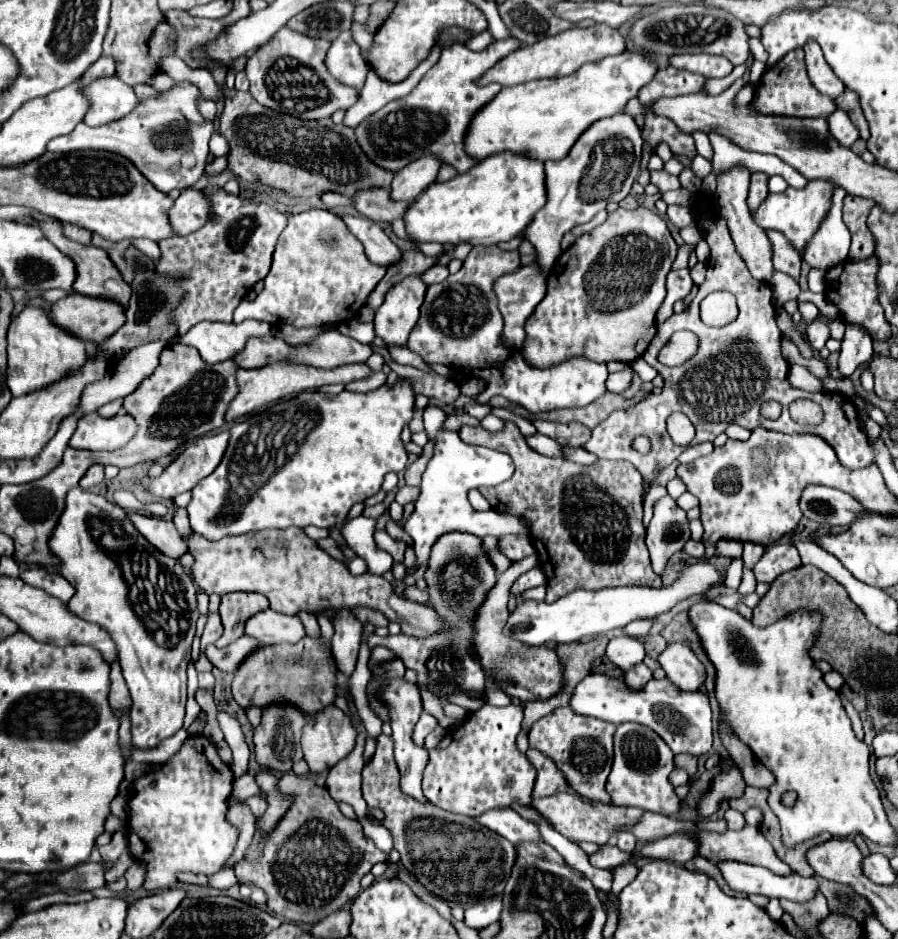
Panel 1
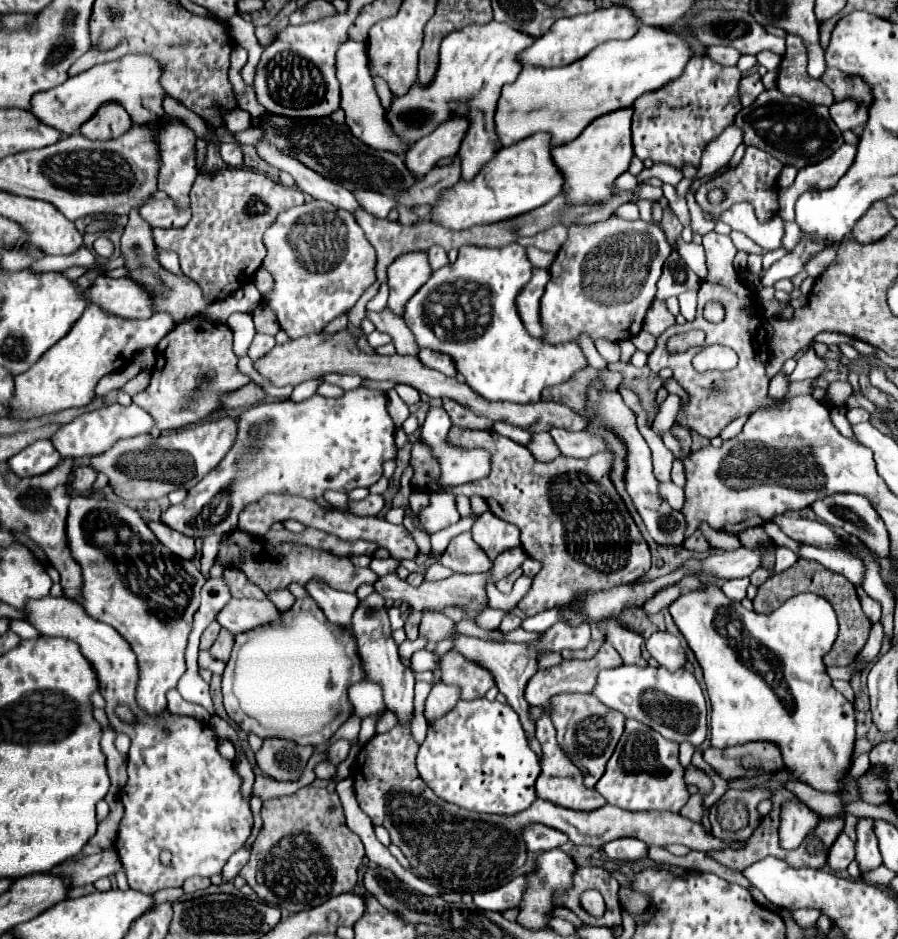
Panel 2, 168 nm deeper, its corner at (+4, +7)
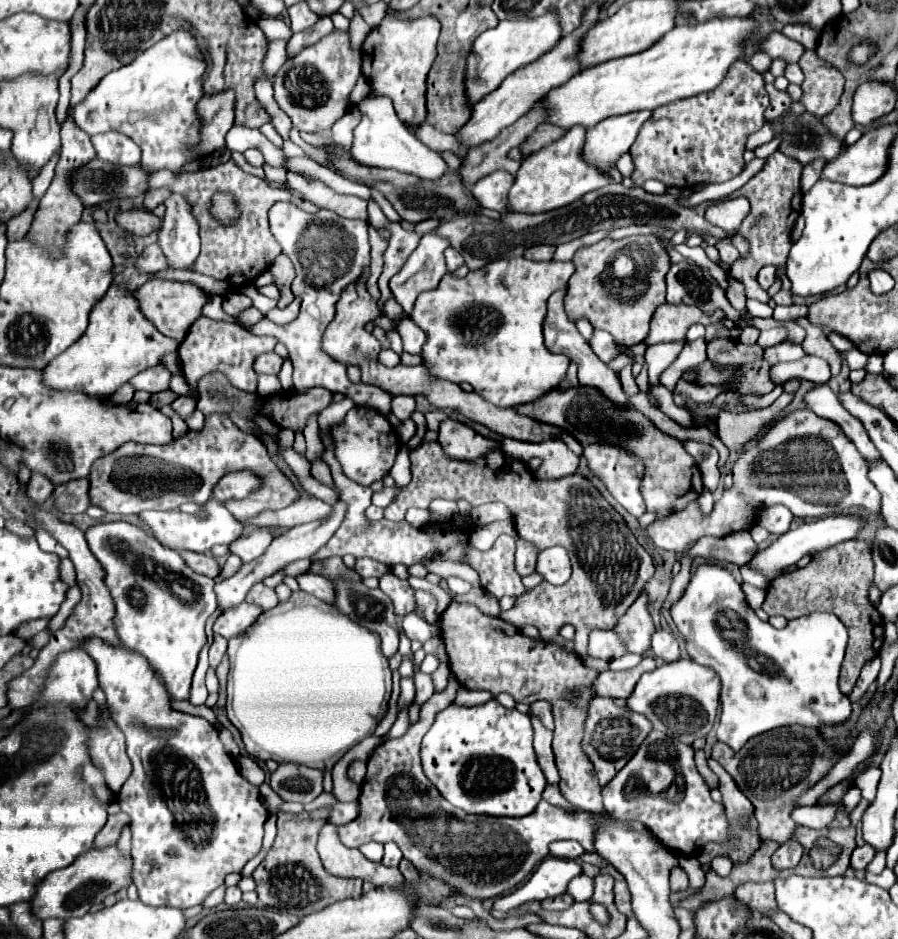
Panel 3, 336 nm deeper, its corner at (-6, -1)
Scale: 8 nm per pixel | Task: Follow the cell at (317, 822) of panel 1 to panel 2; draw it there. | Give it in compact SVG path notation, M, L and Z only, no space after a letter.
M312 784L304 786L290 796L264 800L260 818L260 834L254 840L248 864L240 870L240 876L260 900L280 910L300 912L354 890L356 868L366 854L362 840L346 826L336 792Z

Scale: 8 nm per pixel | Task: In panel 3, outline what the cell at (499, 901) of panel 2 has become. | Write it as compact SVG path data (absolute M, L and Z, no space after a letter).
M548 856L542 860L542 864L534 870L532 878L518 890L514 890L508 896L494 900L494 910L510 912L512 908L518 908L530 900L546 900L554 896L562 896L568 890L568 884L572 878L582 876L582 866L574 860L566 858L554 858Z

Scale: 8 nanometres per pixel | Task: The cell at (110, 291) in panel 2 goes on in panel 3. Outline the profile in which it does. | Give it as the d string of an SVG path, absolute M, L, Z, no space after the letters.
M148 280L140 290L136 290L136 298L140 300L142 312L148 320L164 334L174 338L178 344L184 340L186 330L194 320L200 318L204 304L210 300L210 294L190 282L174 282L174 280Z

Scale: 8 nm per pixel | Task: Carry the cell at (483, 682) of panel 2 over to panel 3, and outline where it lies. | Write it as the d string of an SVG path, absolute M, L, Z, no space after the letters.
M452 602L440 616L440 630L446 644L450 670L464 688L488 690L494 696L500 692L510 692L514 700L522 704L536 700L546 700L552 704L556 724L552 750L560 770L560 792L578 810L600 812L602 788L590 758L580 746L588 704L596 696L590 684L598 678L598 672L584 666L578 654L564 652L560 646L546 640L528 638L514 624L488 616L474 604Z

